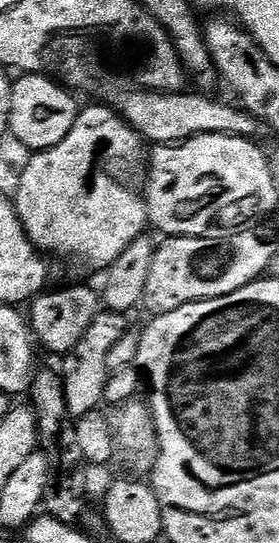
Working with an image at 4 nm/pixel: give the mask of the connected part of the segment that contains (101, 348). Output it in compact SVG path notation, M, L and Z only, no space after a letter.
M114 310L99 312L95 316L95 320L91 320L91 328L87 328L87 332L83 332L83 340L79 340L79 344L75 344L72 352L64 355L65 403L69 409L68 417L70 419L78 420L96 411L102 405L105 386L111 375L107 364L107 352L111 352L111 348L115 348L115 344L119 344L119 340L123 340L123 336L130 329L129 320L126 315L116 314Z

